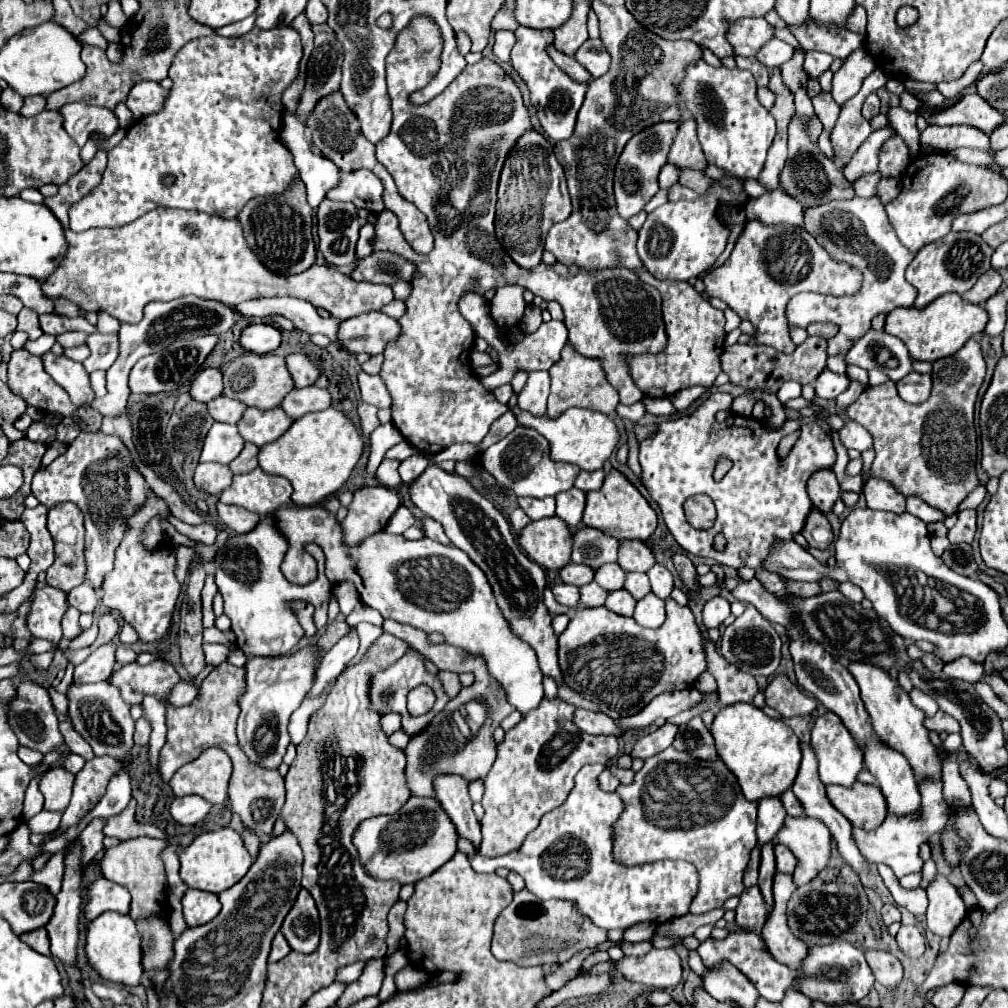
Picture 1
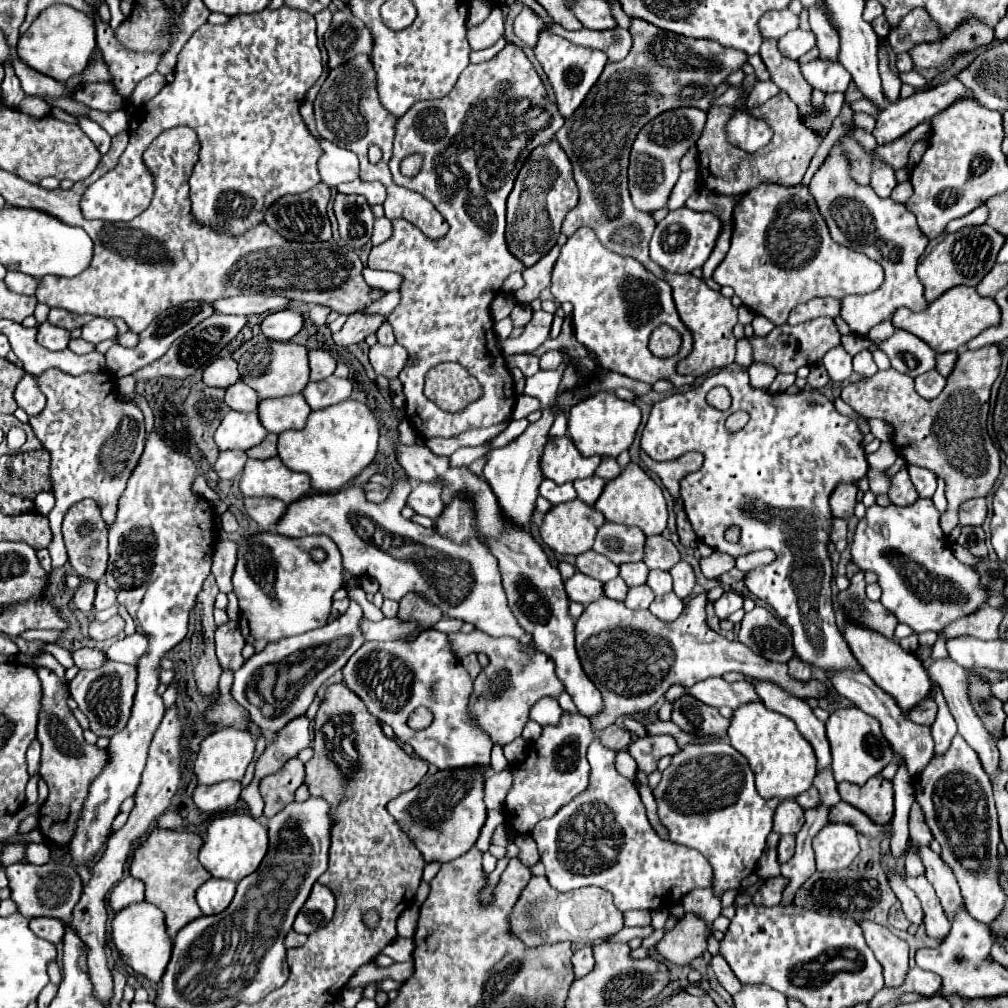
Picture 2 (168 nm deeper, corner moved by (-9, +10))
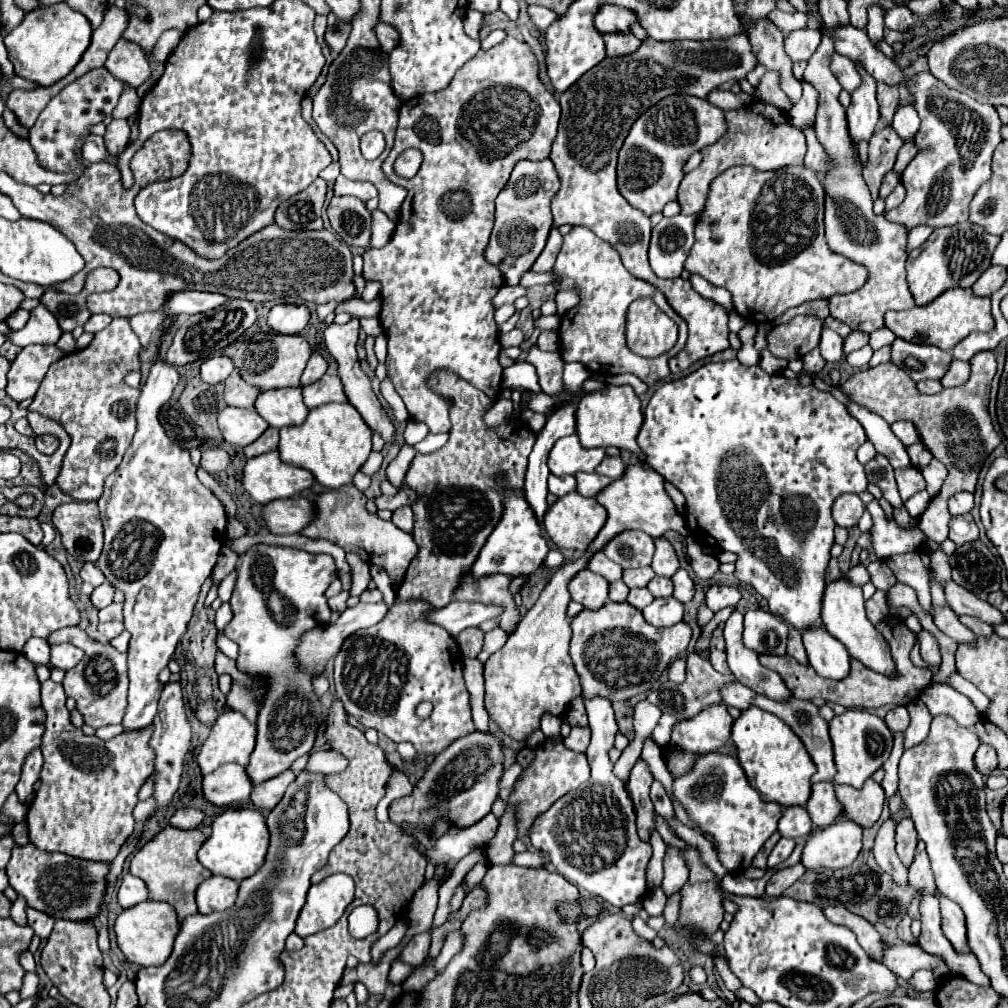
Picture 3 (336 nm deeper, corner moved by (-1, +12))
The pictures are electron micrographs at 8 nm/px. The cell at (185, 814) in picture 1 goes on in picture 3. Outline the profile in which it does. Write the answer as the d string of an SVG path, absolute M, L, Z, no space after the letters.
M225 764L203 778L203 796L215 806L229 806L233 802L249 800L253 790L245 768L239 764Z

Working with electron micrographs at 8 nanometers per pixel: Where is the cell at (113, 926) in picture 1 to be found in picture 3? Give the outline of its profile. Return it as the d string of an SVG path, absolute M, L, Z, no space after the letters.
M147 900L147 902L135 904L123 910L115 920L115 936L117 936L119 950L125 954L129 962L139 964L143 968L161 966L169 958L177 932L179 932L179 922L173 908L167 902Z

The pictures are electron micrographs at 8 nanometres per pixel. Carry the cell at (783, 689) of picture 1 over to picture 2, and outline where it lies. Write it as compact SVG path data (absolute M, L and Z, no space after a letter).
M797 654L787 662L789 664L789 674L797 680L809 680L811 678L811 666L807 662L803 662Z

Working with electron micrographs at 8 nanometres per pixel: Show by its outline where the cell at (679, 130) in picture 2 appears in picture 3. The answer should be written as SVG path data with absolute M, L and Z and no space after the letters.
M677 94L657 102L635 120L623 148L619 150L619 192L627 198L631 206L643 210L647 216L661 212L667 202L677 198L677 188L683 178L683 164L687 162L687 158L703 146L719 140L723 134L723 110L715 108L707 100Z

